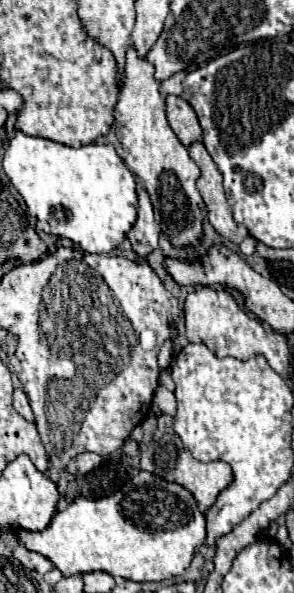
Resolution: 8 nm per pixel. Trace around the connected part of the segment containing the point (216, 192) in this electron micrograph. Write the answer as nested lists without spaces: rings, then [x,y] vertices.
[[[197,141],[189,147],[189,155],[201,169],[197,189],[205,201],[209,223],[217,229],[219,235],[223,235],[225,239],[239,245],[249,235],[249,231],[243,225],[233,221],[231,207],[229,207],[229,203],[225,199],[225,191],[223,191],[223,177],[217,169],[215,161],[211,161],[211,155],[207,153],[207,149],[201,141]]]

